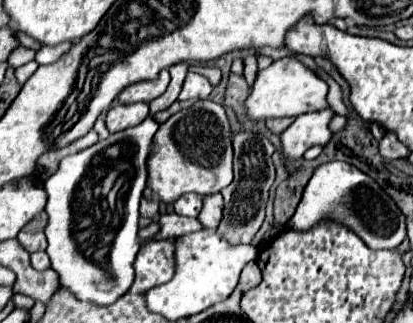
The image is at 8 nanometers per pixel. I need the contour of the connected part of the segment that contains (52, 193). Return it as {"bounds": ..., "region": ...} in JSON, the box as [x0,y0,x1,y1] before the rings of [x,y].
{"bounds":[43,117,159,307],"region":[[[147,117],[135,127],[113,133],[111,137],[97,141],[79,153],[65,157],[59,163],[59,169],[43,183],[49,195],[45,207],[49,215],[49,223],[45,227],[49,245],[45,251],[51,259],[51,269],[59,275],[61,287],[71,291],[79,301],[107,307],[125,295],[133,283],[133,263],[141,247],[141,239],[137,235],[139,201],[147,183],[147,157],[151,153],[153,135],[157,129],[159,123],[155,123],[153,117]]]}

